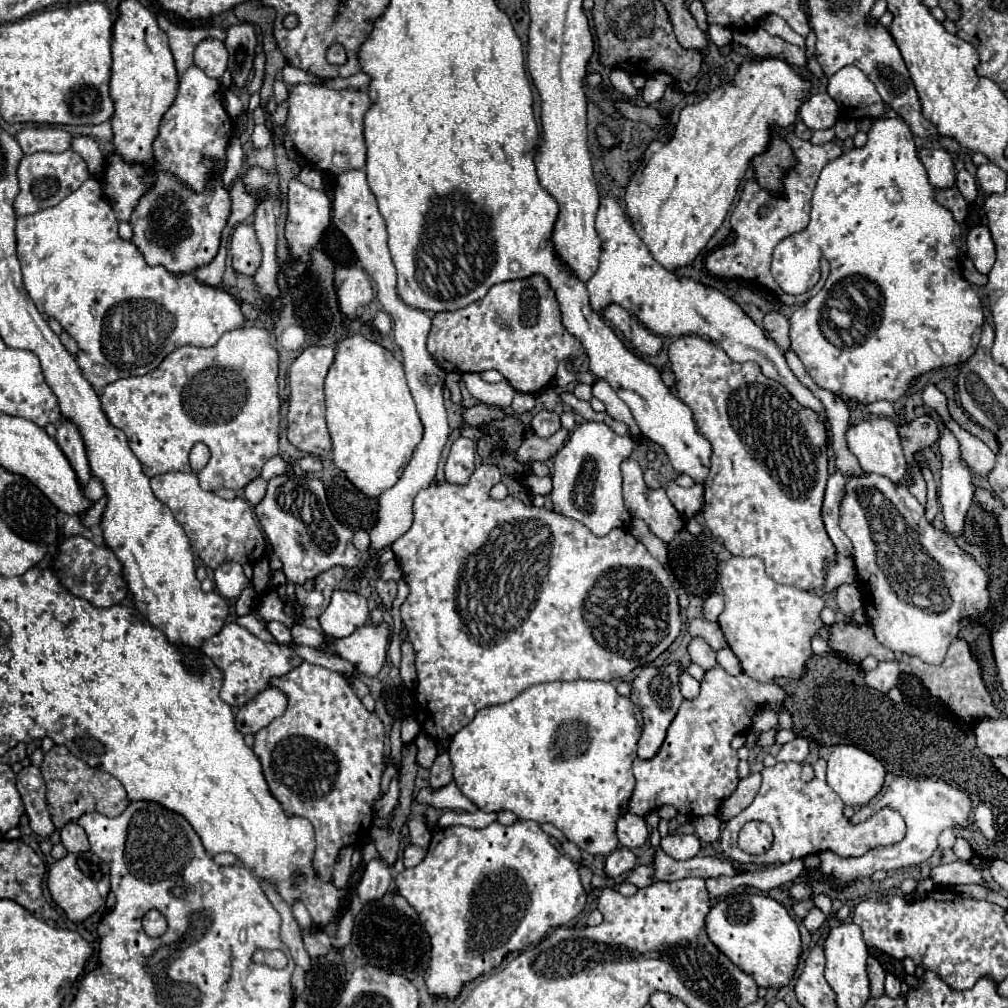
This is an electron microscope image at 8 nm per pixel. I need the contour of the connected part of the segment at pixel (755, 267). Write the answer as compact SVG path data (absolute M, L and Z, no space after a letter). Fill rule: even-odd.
M793 133L787 135L787 143L789 143L789 147L793 149L793 153L797 157L797 167L791 171L791 179L785 181L785 195L775 197L769 191L761 189L755 181L747 181L745 187L743 187L743 193L739 197L739 203L735 205L735 209L731 213L735 243L723 246L721 249L716 249L710 253L705 259L705 268L710 275L720 279L751 281L751 283L759 283L763 287L769 287L771 291L777 293L777 297L785 305L797 305L797 303L803 303L809 297L813 297L825 285L830 272L830 264L825 259L821 260L821 279L819 279L819 283L811 291L807 291L805 295L791 297L791 295L783 293L779 289L779 285L775 283L775 279L771 277L771 271L769 271L771 253L773 253L773 249L779 241L783 241L785 237L789 237L789 235L807 227L809 211L811 211L811 195L813 195L813 189L815 189L817 177L829 161L833 161L841 155L841 147L835 145L835 143L811 145L809 141L803 141L803 139L795 137Z

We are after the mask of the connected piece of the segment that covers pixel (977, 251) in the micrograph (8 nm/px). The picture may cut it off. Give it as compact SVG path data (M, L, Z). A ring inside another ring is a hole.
M985 225L973 227L967 235L967 253L975 263L975 269L983 275L989 275L995 265L995 245L991 241L989 229Z

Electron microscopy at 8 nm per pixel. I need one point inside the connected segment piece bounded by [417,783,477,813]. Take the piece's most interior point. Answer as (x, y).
(449, 797)

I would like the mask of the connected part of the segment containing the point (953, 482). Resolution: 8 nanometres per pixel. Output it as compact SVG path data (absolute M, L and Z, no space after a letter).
M945 427L939 437L941 453L941 487L939 487L939 505L945 515L945 527L953 537L959 537L963 531L967 509L973 501L973 481L971 471L963 465L959 441Z

